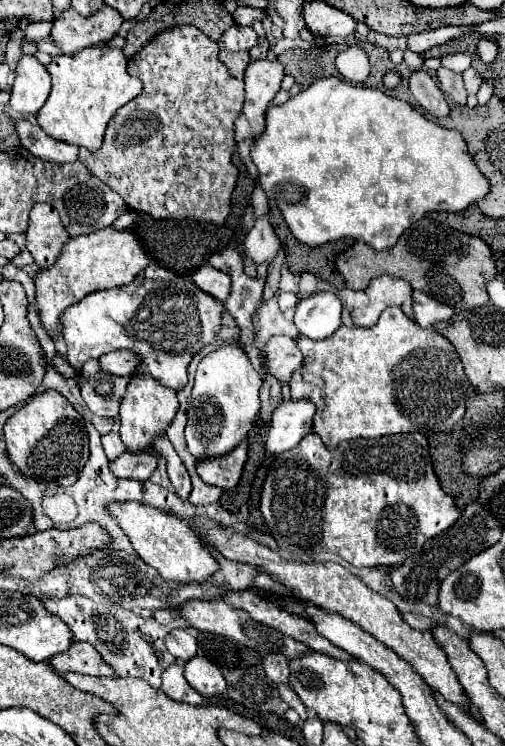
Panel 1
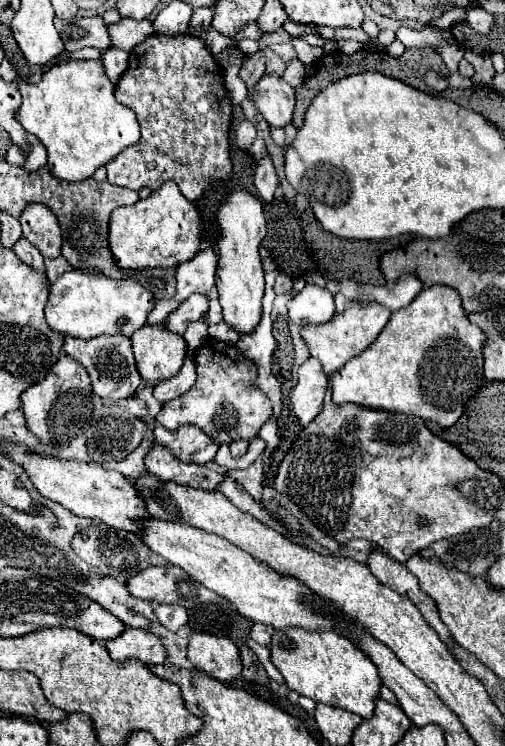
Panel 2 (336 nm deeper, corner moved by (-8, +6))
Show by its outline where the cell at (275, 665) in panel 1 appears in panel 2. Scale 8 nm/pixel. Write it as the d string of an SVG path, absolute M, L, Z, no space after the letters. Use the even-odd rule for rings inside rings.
M252 624L250 628L250 638L262 646L268 646L270 644L270 638L272 638L272 632L274 628L270 624Z

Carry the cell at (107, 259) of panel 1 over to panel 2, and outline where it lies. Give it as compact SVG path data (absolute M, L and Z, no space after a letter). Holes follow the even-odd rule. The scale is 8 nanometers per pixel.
M168 180L146 200L118 208L110 220L110 248L120 268L176 268L180 262L192 260L200 250L202 218L198 208L186 200L178 184Z

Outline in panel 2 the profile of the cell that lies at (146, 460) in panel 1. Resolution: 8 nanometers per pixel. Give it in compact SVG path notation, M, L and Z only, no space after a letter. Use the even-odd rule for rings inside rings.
M160 424L154 428L154 440L166 448L172 450L172 454L184 462L196 462L196 464L208 464L214 460L218 452L218 444L208 438L208 434L200 432L196 424L180 426L176 430L168 430Z

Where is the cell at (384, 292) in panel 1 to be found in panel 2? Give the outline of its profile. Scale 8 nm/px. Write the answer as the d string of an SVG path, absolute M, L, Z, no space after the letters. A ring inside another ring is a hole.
M350 302L346 306L344 312L336 314L332 320L324 322L324 324L314 324L314 326L304 326L302 328L302 338L306 340L306 346L310 350L310 356L318 358L322 362L322 368L326 374L336 372L338 368L342 368L350 358L358 356L362 350L366 350L376 336L380 334L380 330L386 326L390 318L390 310L378 304L358 304L358 302Z

